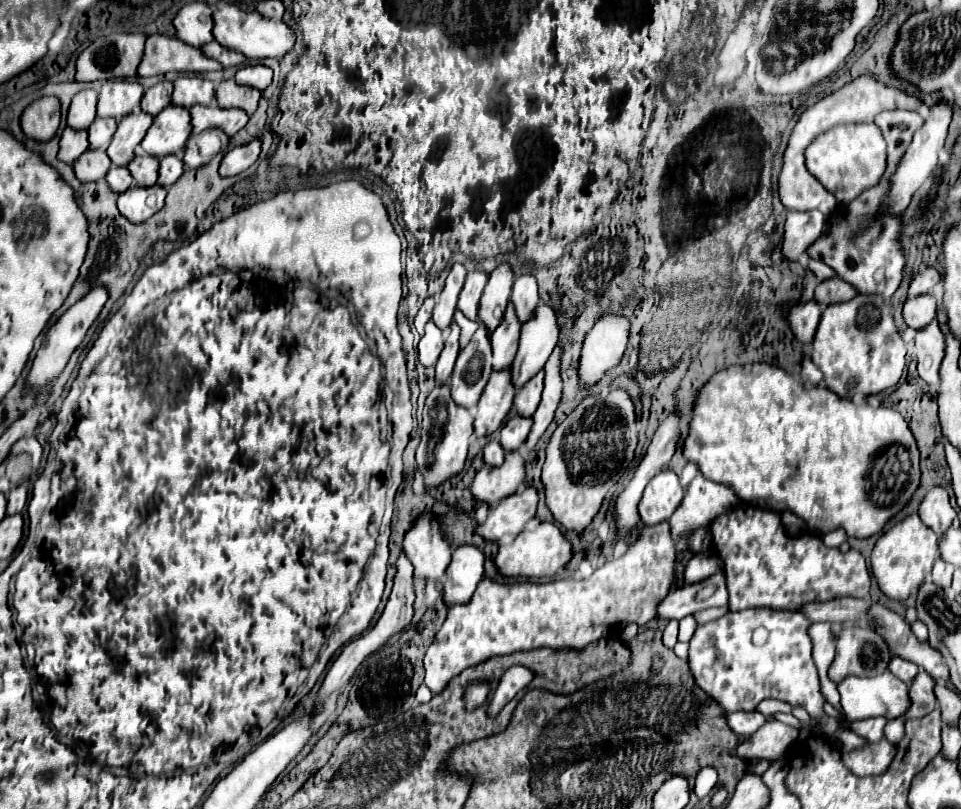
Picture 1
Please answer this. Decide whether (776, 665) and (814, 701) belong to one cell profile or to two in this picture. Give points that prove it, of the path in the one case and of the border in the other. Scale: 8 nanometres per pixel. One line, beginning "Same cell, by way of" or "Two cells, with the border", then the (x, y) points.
Same cell, by way of (797, 685)

